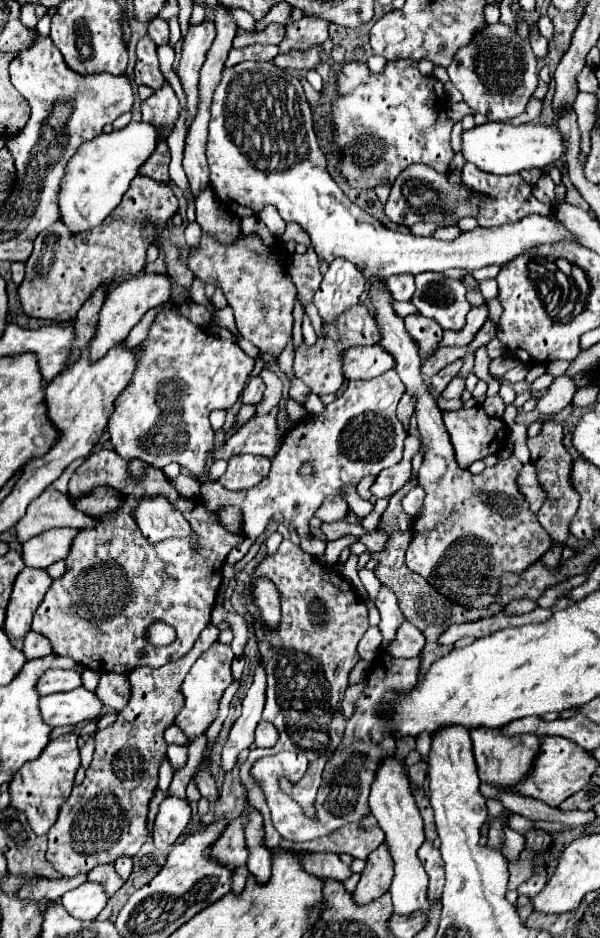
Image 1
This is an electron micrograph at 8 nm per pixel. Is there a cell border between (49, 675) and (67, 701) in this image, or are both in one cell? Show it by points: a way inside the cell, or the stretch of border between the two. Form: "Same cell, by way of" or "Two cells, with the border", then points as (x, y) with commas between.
Two cells, with the border (41, 697), (50, 694), (70, 692), (70, 690), (75, 690), (76, 688), (80, 688), (80, 686), (83, 685)

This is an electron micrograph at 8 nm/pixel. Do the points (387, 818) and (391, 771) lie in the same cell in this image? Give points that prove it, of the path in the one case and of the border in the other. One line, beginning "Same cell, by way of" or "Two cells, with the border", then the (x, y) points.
Same cell, by way of (377, 806)

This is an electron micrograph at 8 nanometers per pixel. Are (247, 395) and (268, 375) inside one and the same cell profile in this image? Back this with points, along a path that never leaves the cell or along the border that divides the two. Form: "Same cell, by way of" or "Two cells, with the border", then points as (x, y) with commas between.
Two cells, with the border (257, 405), (258, 402), (262, 401), (266, 389), (266, 384), (263, 382), (262, 376), (260, 376)

